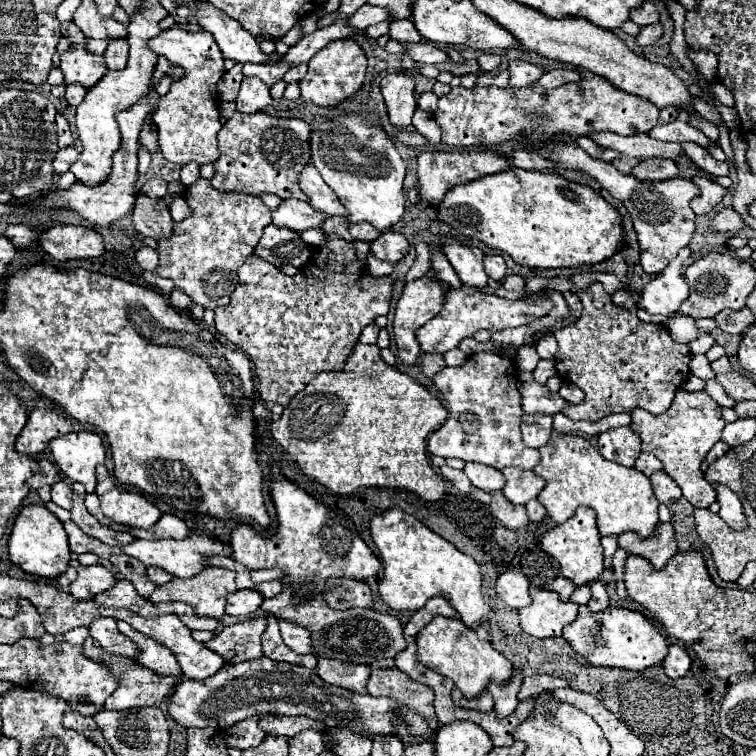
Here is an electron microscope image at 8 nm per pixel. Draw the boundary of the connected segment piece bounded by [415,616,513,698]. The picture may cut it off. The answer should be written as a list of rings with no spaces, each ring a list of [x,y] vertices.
[[[435,616],[415,638],[417,642],[417,660],[431,668],[433,672],[451,678],[455,682],[455,686],[467,696],[467,698],[475,698],[479,696],[489,680],[495,680],[497,684],[505,684],[511,678],[513,672],[513,664],[501,654],[497,652],[489,640],[479,640],[477,632],[471,630],[469,626],[461,624],[461,620],[455,618],[443,618],[443,616]]]

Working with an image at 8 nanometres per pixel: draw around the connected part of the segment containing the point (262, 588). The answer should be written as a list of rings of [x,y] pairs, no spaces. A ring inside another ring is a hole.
[[[271,580],[271,582],[261,582],[255,586],[263,598],[271,598],[271,596],[277,596],[281,590],[283,590],[283,582],[281,580]]]

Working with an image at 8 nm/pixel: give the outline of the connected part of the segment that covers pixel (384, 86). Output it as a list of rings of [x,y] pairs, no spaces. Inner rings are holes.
[[[405,72],[387,74],[381,80],[381,92],[389,110],[389,120],[395,126],[409,126],[413,112],[417,108],[415,102],[415,80]]]

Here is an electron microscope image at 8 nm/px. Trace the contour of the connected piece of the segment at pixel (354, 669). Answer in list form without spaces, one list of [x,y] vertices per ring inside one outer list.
[[[319,656],[319,666],[317,674],[321,680],[327,684],[337,684],[345,690],[353,690],[357,694],[367,694],[367,678],[371,674],[371,668],[365,664],[351,664],[351,662],[339,662],[339,660],[329,660],[325,656]]]

